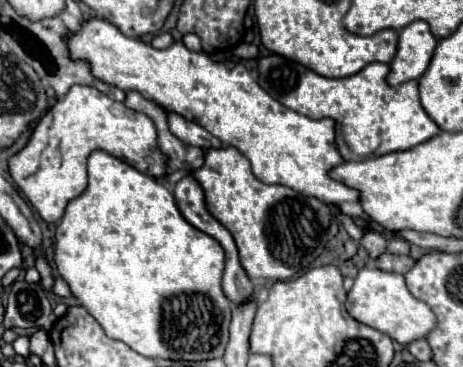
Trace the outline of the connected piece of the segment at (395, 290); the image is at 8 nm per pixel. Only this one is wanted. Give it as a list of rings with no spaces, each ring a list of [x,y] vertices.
[[[364,267],[358,271],[354,285],[348,291],[346,311],[356,321],[386,333],[390,339],[394,339],[402,345],[408,345],[414,339],[426,337],[436,325],[436,317],[434,317],[432,309],[408,291],[402,275],[386,273],[386,271],[380,271],[374,267]]]

